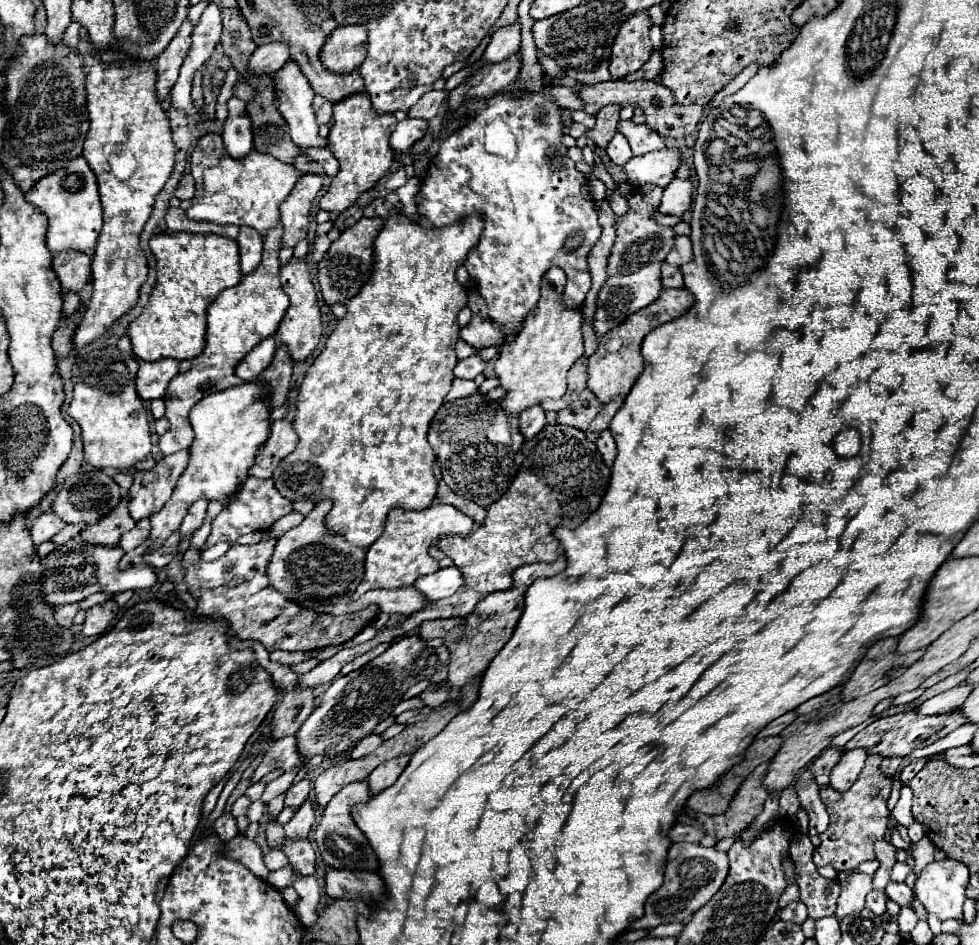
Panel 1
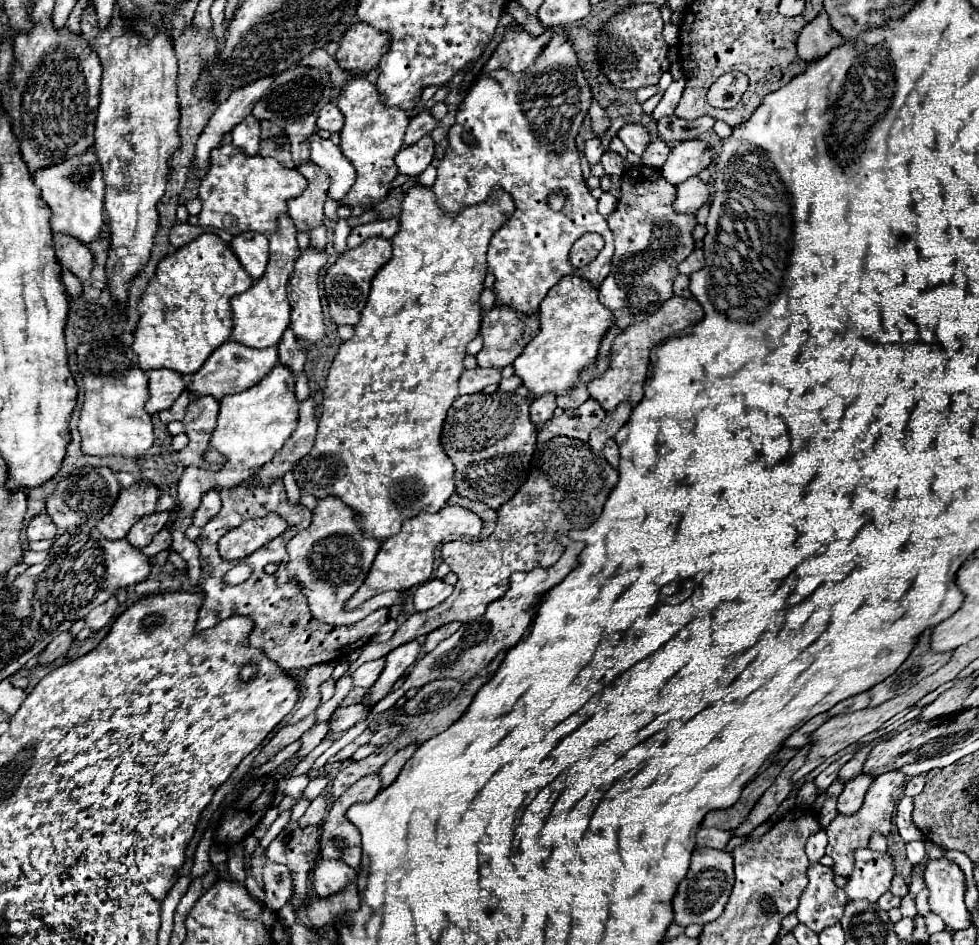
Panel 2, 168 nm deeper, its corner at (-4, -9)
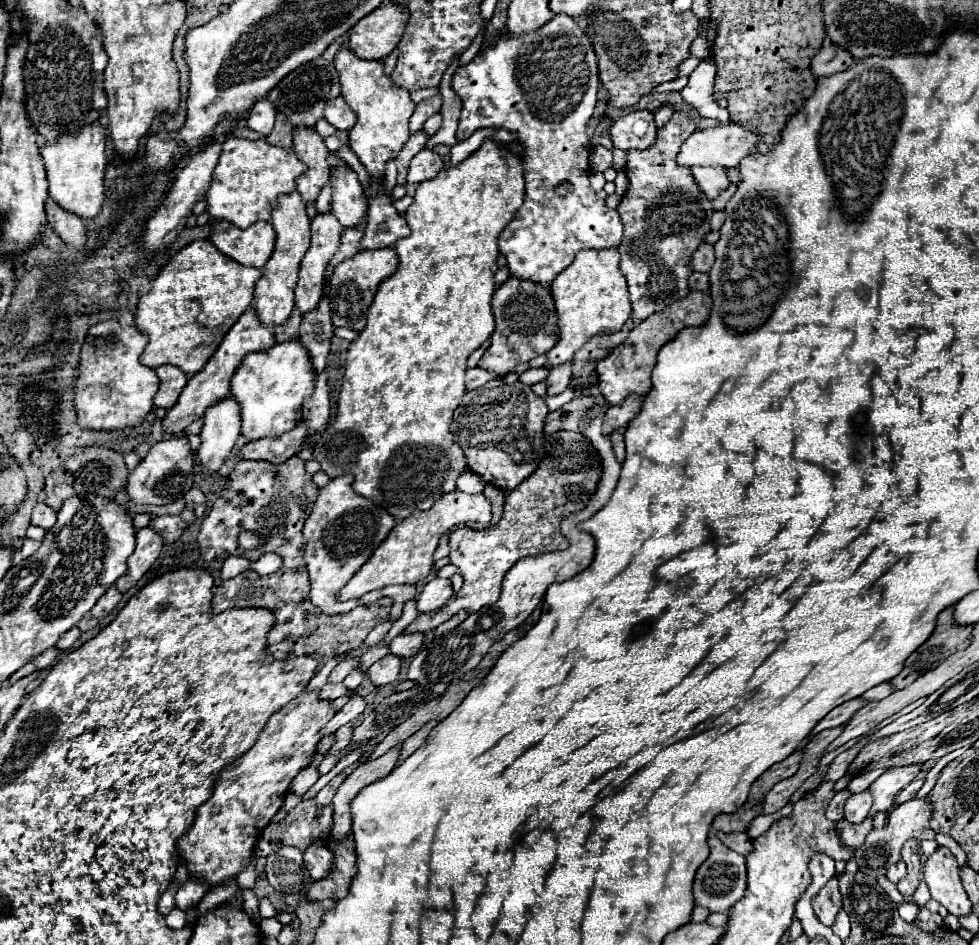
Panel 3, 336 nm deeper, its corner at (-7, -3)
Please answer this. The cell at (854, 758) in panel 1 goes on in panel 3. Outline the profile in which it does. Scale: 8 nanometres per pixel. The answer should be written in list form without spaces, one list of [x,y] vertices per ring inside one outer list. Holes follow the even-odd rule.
[[[862,791],[858,795],[852,795],[846,803],[846,815],[844,819],[850,823],[862,823],[868,817],[868,811],[872,807],[872,795],[870,791]]]

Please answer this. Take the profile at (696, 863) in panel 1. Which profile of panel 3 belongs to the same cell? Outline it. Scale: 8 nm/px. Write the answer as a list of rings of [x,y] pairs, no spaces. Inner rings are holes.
[[[710,837],[710,855],[700,865],[696,879],[694,879],[694,899],[696,905],[708,907],[710,911],[728,911],[734,903],[738,903],[744,897],[746,891],[746,859],[744,855],[738,855],[736,851],[728,849],[718,837]]]

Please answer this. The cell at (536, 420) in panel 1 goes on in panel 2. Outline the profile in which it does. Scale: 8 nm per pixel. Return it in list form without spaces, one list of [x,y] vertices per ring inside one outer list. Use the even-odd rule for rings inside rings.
[[[545,395],[545,397],[539,397],[537,401],[531,403],[531,421],[535,423],[535,427],[539,429],[541,423],[549,421],[549,417],[553,417],[553,411],[555,411],[555,399],[553,395]]]

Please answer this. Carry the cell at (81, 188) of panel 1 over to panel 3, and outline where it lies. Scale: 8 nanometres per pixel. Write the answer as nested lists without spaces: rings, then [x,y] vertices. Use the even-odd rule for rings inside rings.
[[[96,121],[78,133],[60,135],[56,143],[44,143],[40,153],[46,161],[48,193],[64,209],[80,215],[82,219],[94,219],[104,203],[104,171],[106,171],[106,129]]]

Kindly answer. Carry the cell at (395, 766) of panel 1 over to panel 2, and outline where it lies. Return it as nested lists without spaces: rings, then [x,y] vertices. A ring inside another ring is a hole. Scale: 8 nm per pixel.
[[[409,745],[409,747],[405,747],[405,749],[397,751],[397,753],[391,757],[391,761],[385,763],[385,767],[379,771],[379,775],[381,775],[381,787],[383,787],[383,789],[389,787],[389,785],[397,779],[397,775],[401,773],[403,765],[407,763],[407,759],[411,759],[411,755],[415,753],[415,749],[417,749],[417,745]]]

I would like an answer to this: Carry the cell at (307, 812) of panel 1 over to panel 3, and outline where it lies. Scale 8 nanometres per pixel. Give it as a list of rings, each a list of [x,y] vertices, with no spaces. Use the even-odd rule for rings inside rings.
[[[340,773],[340,775],[336,775],[318,795],[316,795],[316,803],[320,805],[320,807],[324,807],[324,805],[328,805],[330,801],[332,801],[332,797],[334,797],[334,793],[336,793],[336,789],[340,787],[340,783],[346,779],[346,773]]]

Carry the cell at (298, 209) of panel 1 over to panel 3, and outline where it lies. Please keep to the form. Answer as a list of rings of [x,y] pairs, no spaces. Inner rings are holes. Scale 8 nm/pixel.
[[[296,127],[294,129],[294,151],[302,163],[308,165],[308,171],[296,179],[296,189],[300,191],[302,199],[308,203],[318,197],[320,189],[330,177],[328,165],[328,149],[324,139],[310,127]]]

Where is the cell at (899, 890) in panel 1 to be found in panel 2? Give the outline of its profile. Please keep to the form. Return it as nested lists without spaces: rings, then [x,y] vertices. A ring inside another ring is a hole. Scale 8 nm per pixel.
[[[895,875],[891,881],[891,893],[899,899],[903,899],[907,895],[907,881],[901,875]]]

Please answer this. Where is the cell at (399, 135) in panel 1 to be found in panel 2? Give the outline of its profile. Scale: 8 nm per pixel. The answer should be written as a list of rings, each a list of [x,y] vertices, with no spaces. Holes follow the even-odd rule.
[[[425,135],[421,141],[413,143],[411,147],[403,147],[397,157],[397,169],[399,173],[405,173],[409,177],[417,177],[421,171],[425,171],[429,167],[433,159],[433,139],[431,135]]]

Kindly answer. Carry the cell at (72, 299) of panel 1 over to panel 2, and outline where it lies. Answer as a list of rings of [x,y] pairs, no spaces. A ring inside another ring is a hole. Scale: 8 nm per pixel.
[[[63,269],[63,273],[61,273],[61,279],[63,279],[63,285],[65,285],[65,289],[67,289],[67,293],[69,293],[69,297],[73,299],[73,297],[81,297],[81,281],[73,275],[73,273],[69,273],[67,269]]]

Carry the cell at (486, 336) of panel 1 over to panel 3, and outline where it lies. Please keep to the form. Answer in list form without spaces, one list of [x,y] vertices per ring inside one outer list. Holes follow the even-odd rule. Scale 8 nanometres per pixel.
[[[510,277],[502,283],[492,299],[496,329],[490,337],[490,347],[480,359],[478,367],[492,371],[496,377],[504,377],[518,363],[528,363],[530,359],[548,353],[556,345],[556,309],[550,287],[540,287],[540,283],[530,283],[530,279]]]

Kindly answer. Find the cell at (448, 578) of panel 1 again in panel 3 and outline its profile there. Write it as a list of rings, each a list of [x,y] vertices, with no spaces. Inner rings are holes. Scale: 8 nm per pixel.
[[[432,579],[424,585],[420,597],[418,597],[418,611],[420,613],[432,613],[432,611],[438,611],[440,607],[446,605],[446,601],[454,595],[452,591],[452,583],[450,579]]]

